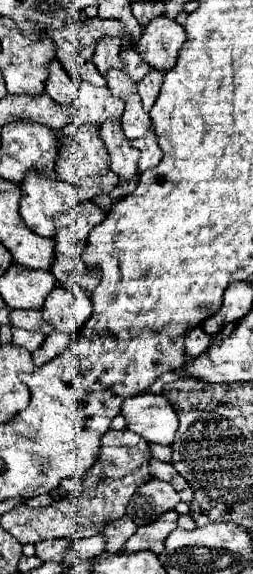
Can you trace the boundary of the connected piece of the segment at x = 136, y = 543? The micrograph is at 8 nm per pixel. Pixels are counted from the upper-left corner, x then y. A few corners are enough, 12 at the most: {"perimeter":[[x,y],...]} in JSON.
{"perimeter":[[168,510],[156,522],[140,526],[124,552],[160,554],[176,528],[178,512]]}

